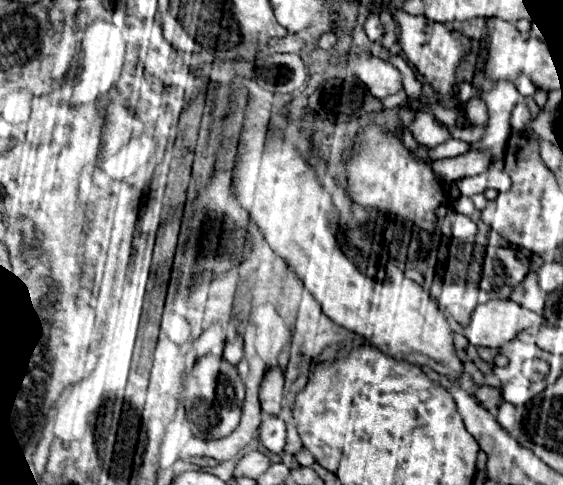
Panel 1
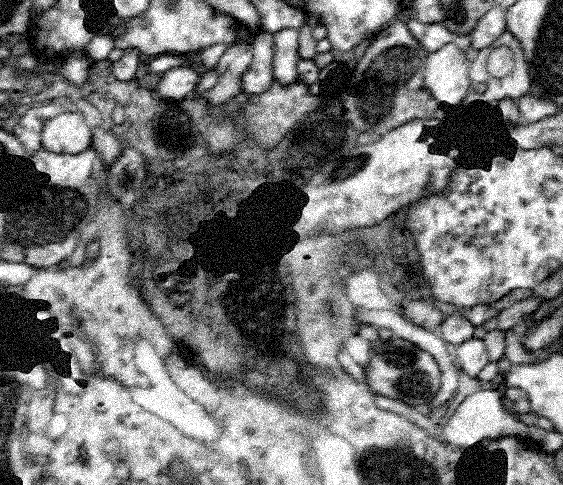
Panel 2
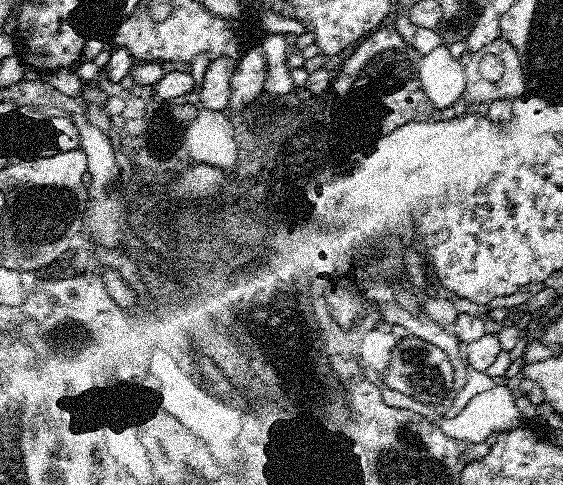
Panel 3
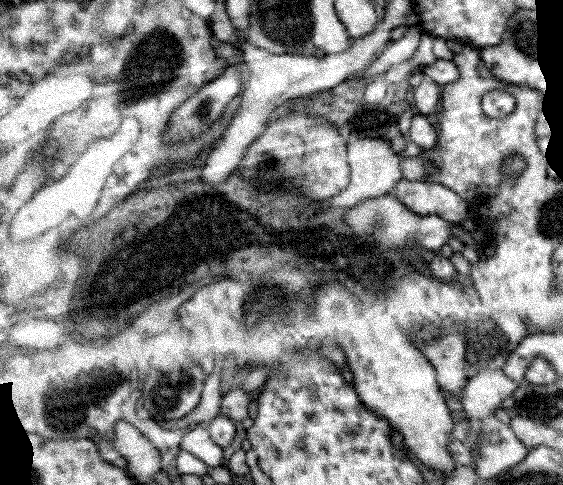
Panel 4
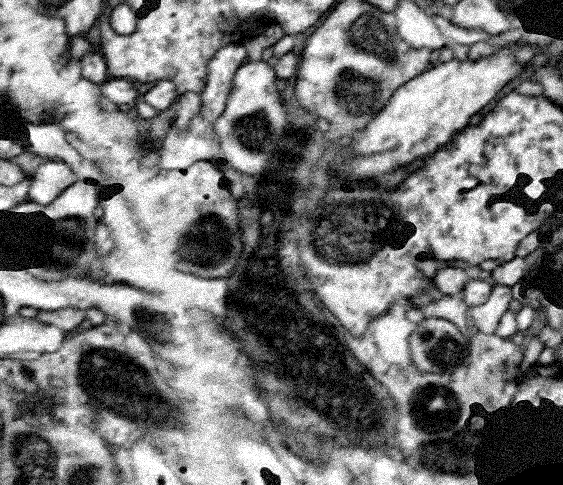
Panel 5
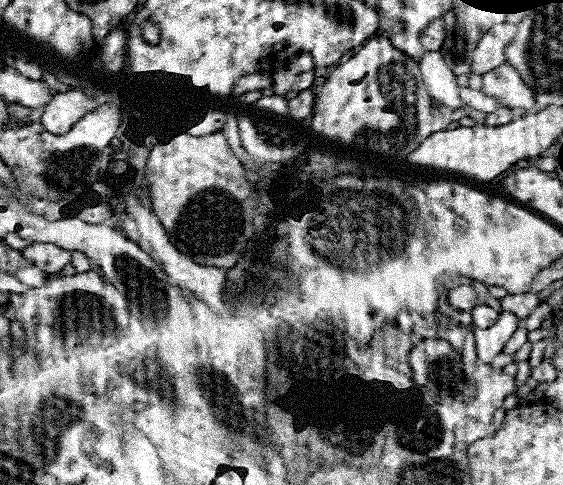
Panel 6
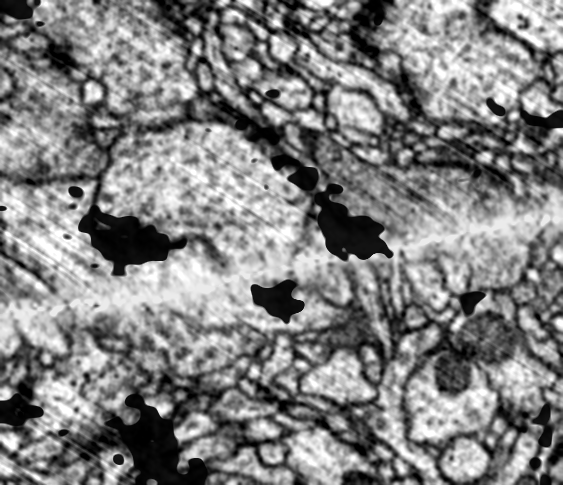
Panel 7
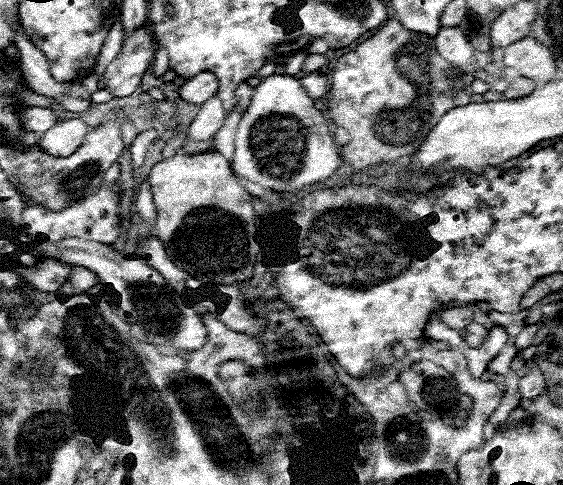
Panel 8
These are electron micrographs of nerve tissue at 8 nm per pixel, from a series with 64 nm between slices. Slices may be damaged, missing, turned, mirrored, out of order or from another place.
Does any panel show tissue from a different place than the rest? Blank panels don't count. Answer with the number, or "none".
7

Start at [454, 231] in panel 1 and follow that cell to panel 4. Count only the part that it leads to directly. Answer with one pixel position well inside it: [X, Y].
[442, 269]

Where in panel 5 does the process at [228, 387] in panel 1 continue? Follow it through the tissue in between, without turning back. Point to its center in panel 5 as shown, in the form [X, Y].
[437, 347]

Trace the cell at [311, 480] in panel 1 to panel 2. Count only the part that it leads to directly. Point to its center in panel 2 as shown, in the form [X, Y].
[509, 317]

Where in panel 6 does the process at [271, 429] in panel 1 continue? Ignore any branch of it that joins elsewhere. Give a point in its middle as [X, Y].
[483, 317]

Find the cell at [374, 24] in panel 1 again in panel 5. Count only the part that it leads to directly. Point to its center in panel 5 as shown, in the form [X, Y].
[94, 66]

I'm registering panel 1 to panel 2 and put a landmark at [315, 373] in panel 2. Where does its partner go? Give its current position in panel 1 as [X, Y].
[176, 326]

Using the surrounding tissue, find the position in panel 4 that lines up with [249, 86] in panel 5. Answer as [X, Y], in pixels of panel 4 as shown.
[422, 224]

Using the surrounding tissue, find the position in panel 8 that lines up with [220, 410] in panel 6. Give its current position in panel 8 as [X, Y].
[208, 423]

